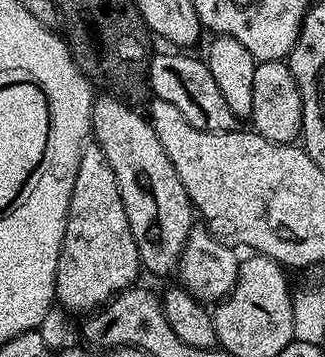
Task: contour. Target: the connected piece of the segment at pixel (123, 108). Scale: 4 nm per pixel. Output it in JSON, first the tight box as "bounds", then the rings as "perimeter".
{"bounds":[90,93,196,276],"perimeter":[[[109,93],[99,94],[90,109],[92,139],[104,153],[104,157],[108,157],[112,173],[116,173],[116,185],[128,213],[128,225],[132,229],[132,237],[136,237],[139,264],[145,270],[147,267],[154,275],[173,276],[178,270],[186,239],[195,226],[196,212],[172,161],[168,161],[168,153],[164,153],[164,145],[160,145],[160,137],[156,137],[149,118],[130,107],[133,106],[129,102],[116,99]]]}

